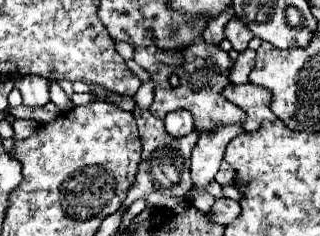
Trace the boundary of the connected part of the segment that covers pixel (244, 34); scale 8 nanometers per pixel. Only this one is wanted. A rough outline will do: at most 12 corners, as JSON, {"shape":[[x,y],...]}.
{"shape":[[236,16],[224,34],[238,52],[246,50],[254,34]]}

